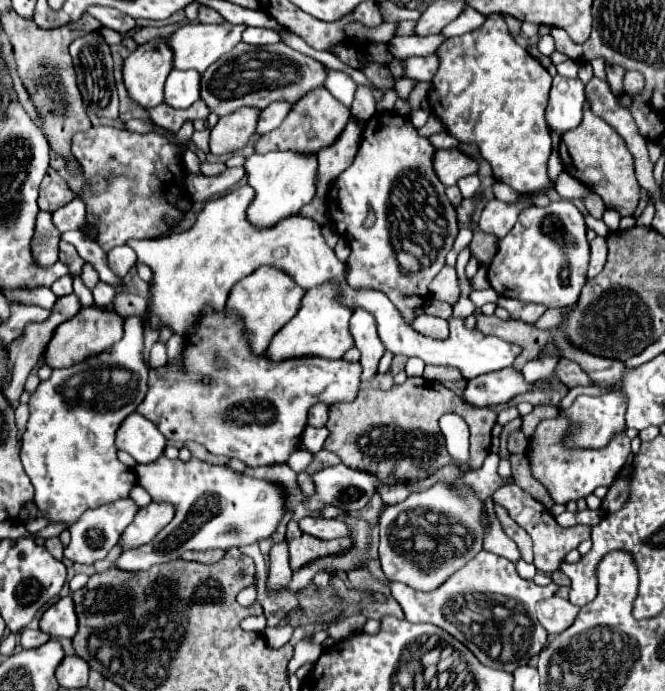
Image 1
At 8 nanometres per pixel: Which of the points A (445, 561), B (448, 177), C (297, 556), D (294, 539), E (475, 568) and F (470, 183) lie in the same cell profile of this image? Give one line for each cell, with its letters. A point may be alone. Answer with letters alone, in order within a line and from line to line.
A
B
C D
E
F

